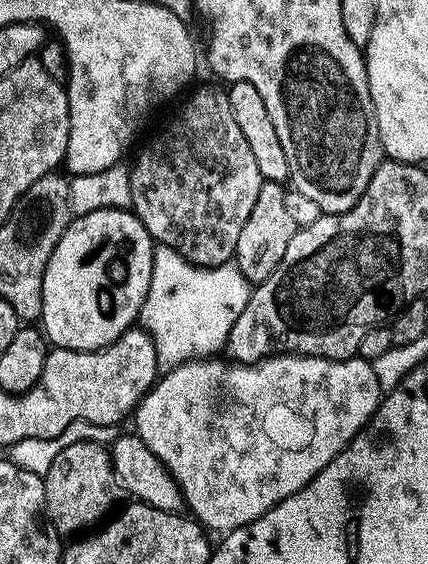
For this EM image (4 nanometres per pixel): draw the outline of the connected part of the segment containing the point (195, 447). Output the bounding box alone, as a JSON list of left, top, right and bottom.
[132,353,384,533]

